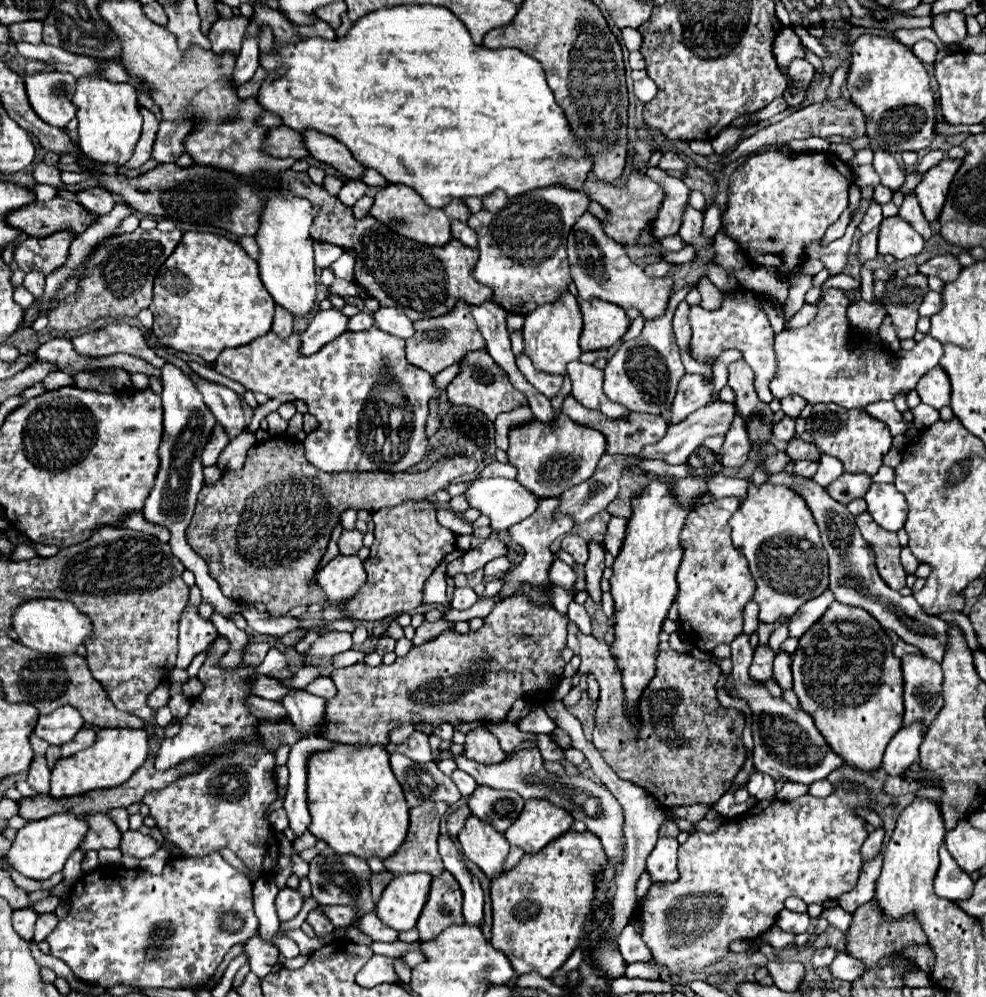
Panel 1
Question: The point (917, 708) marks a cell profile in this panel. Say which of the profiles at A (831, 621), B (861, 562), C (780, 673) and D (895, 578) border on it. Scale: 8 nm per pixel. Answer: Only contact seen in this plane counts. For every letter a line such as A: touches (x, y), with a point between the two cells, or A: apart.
A: touches (902, 692)
B: touches (931, 658)
C: apart
D: apart

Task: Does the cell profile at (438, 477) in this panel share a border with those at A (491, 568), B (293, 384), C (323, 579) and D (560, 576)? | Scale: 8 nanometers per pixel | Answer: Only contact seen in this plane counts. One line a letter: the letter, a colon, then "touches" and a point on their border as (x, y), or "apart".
A: apart
B: touches (348, 470)
C: touches (323, 591)
D: apart

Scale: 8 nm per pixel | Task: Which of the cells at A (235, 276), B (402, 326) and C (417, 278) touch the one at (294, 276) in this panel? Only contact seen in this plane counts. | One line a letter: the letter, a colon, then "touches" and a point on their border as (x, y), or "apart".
A: touches (264, 285)
B: apart
C: touches (307, 201)

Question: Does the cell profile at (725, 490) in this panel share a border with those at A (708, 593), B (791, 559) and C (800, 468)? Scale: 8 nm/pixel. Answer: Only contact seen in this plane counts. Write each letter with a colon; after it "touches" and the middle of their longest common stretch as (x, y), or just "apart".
A: touches (728, 497)
B: touches (747, 488)
C: apart

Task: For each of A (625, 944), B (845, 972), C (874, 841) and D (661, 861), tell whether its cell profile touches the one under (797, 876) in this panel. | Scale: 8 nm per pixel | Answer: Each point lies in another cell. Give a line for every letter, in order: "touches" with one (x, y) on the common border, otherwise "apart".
A: touches (650, 952)
B: apart
C: touches (861, 846)
D: touches (676, 868)

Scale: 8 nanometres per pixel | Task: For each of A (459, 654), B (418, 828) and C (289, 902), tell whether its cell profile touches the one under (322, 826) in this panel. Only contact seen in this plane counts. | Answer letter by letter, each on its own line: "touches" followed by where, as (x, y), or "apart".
A: touches (360, 745)
B: touches (403, 840)
C: apart

